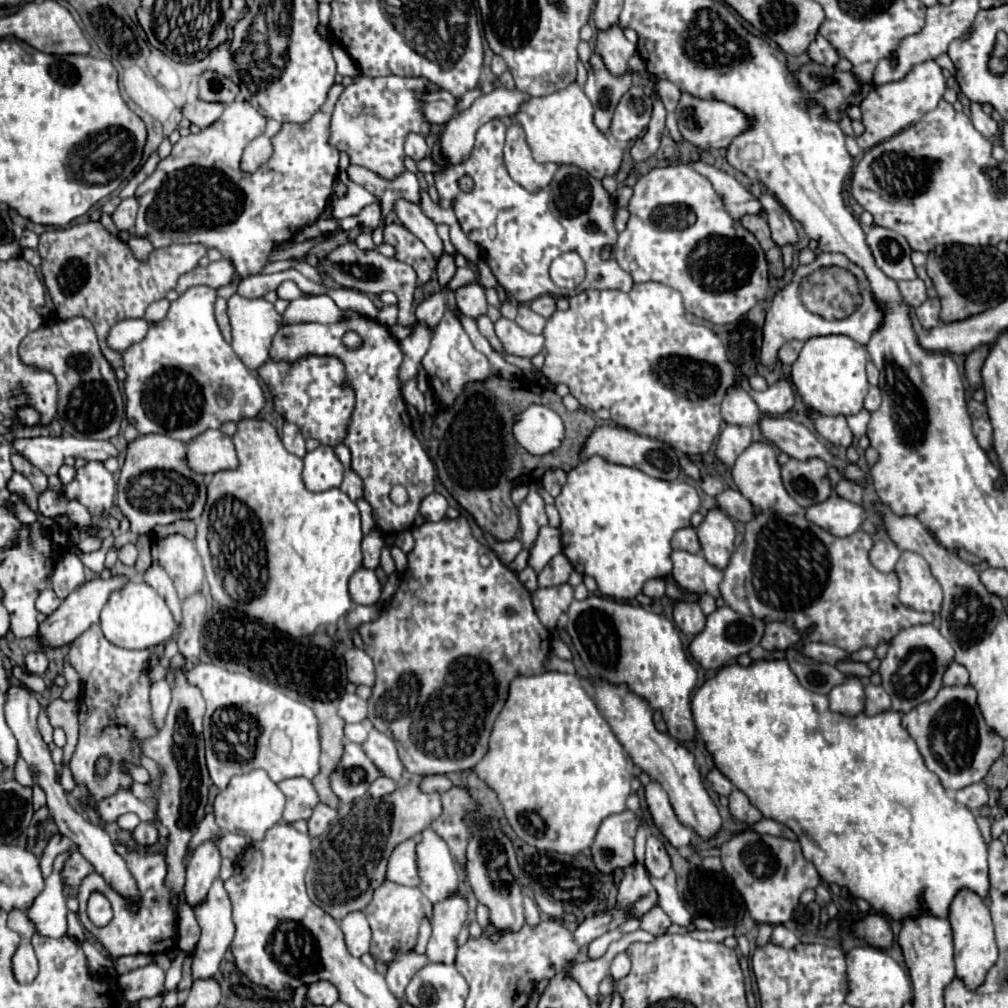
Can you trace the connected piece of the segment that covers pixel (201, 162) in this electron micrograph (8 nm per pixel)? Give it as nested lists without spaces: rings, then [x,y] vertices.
[[[335,84],[329,90],[327,102],[315,112],[315,116],[307,124],[285,124],[285,128],[273,136],[273,154],[271,158],[259,166],[253,174],[241,170],[243,148],[257,136],[265,134],[265,116],[253,108],[247,100],[235,100],[225,106],[223,116],[201,130],[199,134],[189,134],[181,138],[173,146],[169,158],[161,160],[157,170],[137,188],[135,196],[139,198],[139,214],[135,224],[135,234],[147,236],[155,248],[171,246],[171,244],[187,244],[197,242],[207,248],[217,248],[223,258],[231,258],[235,264],[235,274],[249,276],[259,272],[269,252],[275,246],[281,246],[293,236],[311,224],[311,220],[319,220],[325,212],[327,202],[333,196],[333,182],[339,172],[339,150],[329,142],[329,124],[333,106],[343,92],[341,84]]]

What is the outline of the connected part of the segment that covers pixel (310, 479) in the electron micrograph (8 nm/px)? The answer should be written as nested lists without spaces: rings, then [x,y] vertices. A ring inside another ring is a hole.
[[[319,446],[313,452],[307,452],[303,458],[303,482],[311,492],[323,492],[341,486],[343,482],[343,464],[335,456],[331,446]]]

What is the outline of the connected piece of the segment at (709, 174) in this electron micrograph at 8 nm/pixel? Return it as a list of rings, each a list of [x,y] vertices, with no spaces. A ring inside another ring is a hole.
[[[691,160],[689,166],[713,184],[713,188],[723,196],[725,208],[729,210],[729,214],[735,220],[741,220],[741,216],[745,216],[745,214],[759,214],[761,212],[759,200],[743,184],[739,184],[733,176],[725,174],[723,170],[715,168],[715,166],[707,166],[699,160]]]

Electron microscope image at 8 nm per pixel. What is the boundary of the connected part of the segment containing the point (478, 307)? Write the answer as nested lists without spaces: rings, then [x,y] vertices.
[[[477,282],[459,288],[455,292],[455,296],[457,296],[457,308],[461,310],[461,314],[465,314],[469,318],[475,318],[475,320],[479,316],[487,314],[485,292],[483,292],[483,286],[479,286]]]

